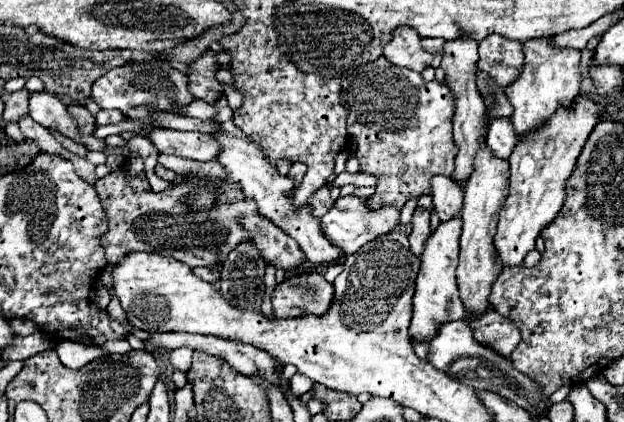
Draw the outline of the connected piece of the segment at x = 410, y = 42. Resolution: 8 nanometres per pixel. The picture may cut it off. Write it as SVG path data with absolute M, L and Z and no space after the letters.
M397 29L393 41L385 45L383 55L393 65L407 67L417 73L421 73L433 61L433 55L421 47L421 37L415 29Z

